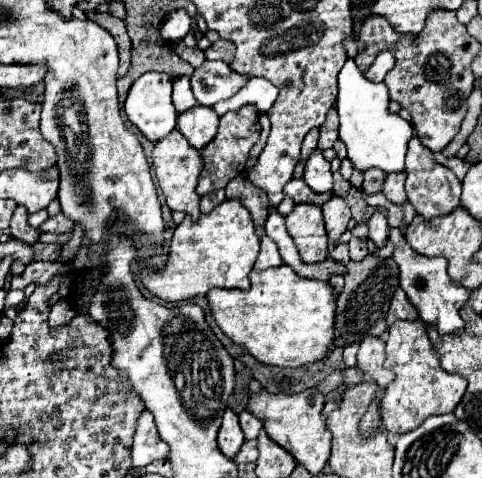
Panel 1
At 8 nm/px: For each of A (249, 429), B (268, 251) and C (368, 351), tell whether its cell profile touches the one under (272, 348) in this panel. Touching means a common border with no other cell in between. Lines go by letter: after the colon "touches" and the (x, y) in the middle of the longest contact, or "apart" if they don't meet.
A: apart
B: touches (267, 268)
C: apart

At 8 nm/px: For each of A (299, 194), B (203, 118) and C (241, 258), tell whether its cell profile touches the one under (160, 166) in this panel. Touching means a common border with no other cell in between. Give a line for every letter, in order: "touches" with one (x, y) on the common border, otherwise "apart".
A: apart
B: touches (186, 139)
C: touches (193, 218)

